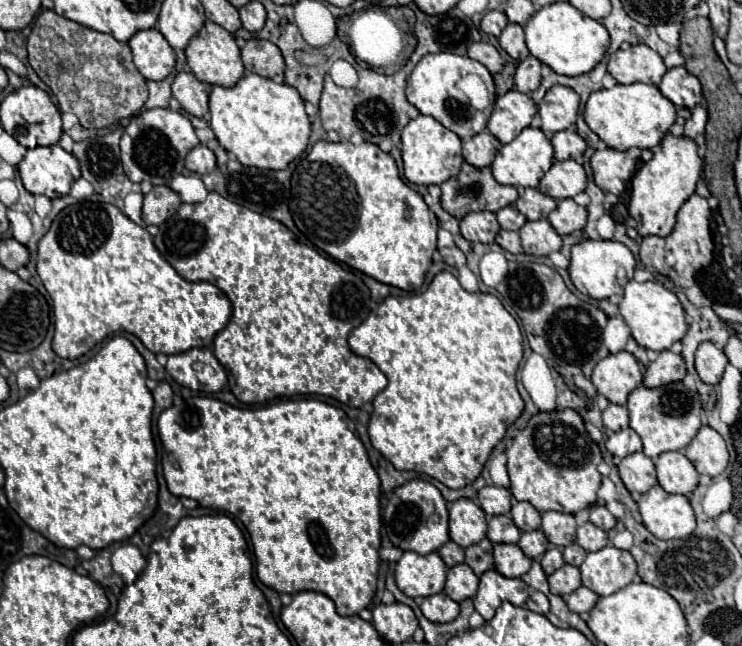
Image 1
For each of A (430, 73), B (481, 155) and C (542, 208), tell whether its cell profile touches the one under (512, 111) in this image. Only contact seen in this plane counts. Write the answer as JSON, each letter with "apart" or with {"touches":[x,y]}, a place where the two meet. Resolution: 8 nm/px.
{"A":{"touches":[488,117]},"B":{"touches":[494,135]},"C":"apart"}

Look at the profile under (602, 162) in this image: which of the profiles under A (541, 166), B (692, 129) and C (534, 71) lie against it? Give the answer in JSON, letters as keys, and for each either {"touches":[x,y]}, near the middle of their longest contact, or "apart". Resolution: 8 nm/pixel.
{"A":"apart","B":"apart","C":"apart"}

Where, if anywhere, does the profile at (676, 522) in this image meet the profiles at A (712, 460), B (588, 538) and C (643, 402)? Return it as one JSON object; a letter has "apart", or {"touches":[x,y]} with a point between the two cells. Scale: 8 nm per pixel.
{"A":"apart","B":"apart","C":"apart"}

